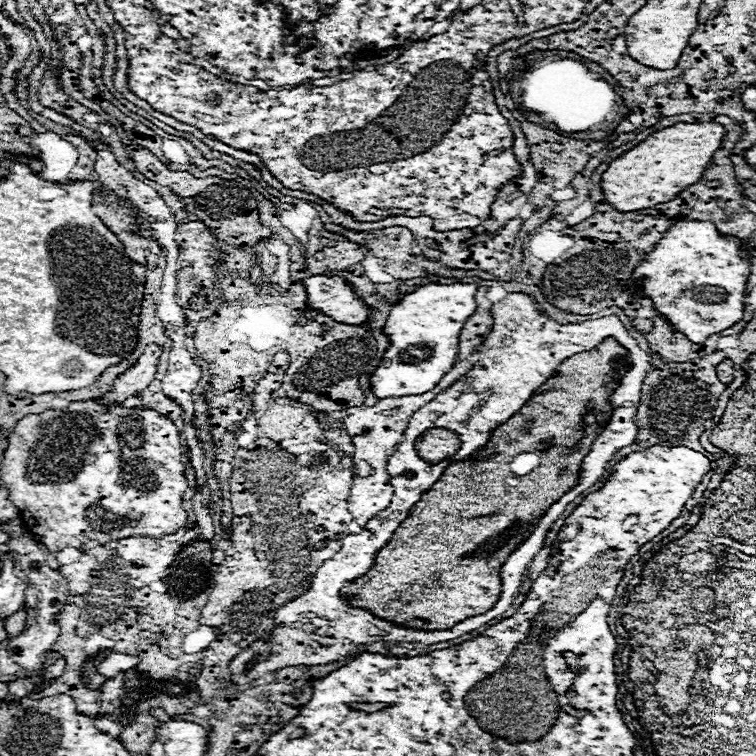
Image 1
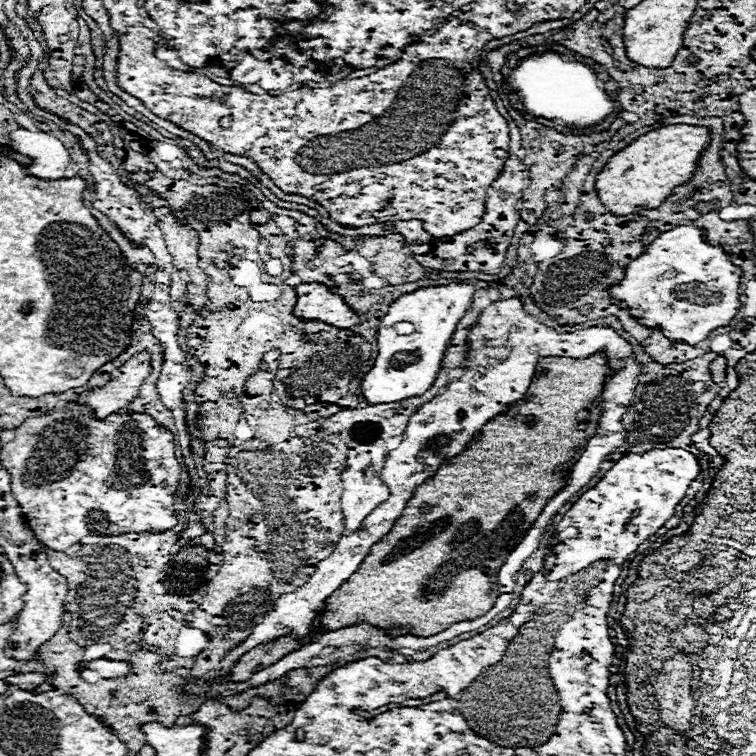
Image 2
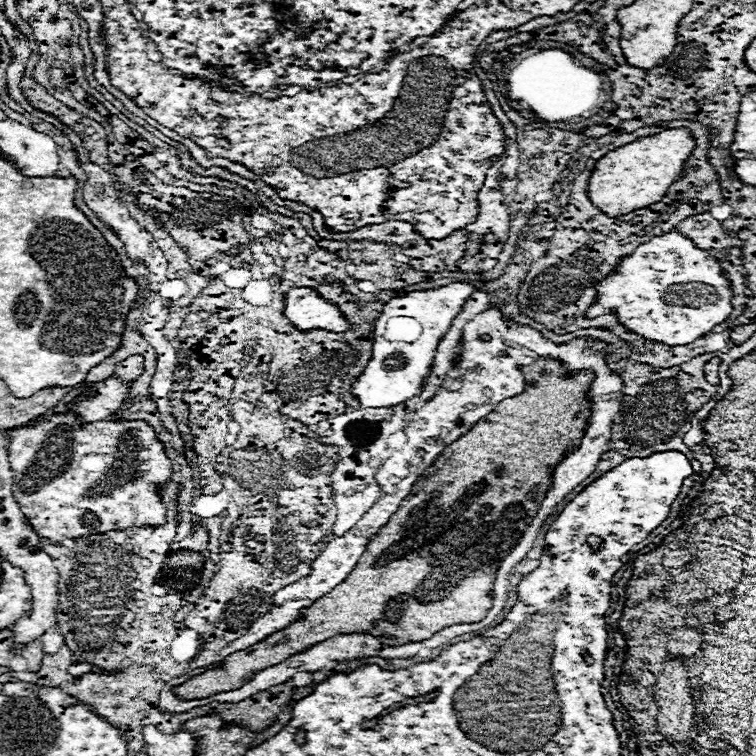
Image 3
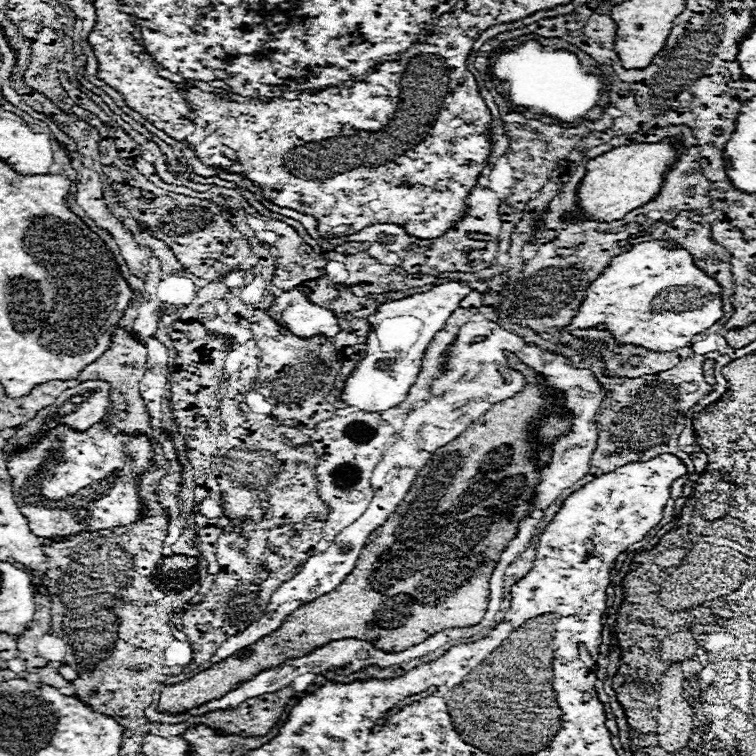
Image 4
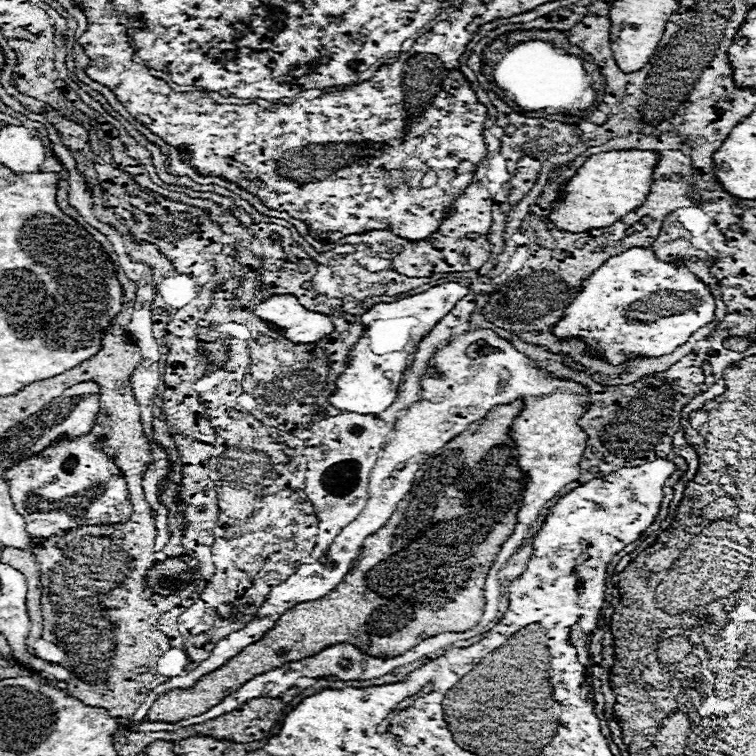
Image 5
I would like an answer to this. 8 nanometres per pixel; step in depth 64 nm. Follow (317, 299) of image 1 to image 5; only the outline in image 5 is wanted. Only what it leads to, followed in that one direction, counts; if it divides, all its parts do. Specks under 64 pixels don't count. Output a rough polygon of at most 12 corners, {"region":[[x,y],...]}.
{"region":[[294,294],[272,296],[254,314],[292,342],[334,332],[326,314]]}

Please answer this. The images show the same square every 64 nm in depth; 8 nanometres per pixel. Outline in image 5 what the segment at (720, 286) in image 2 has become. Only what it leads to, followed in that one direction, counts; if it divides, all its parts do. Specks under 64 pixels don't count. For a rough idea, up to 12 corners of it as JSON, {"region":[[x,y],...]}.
{"region":[[652,248],[606,260],[556,324],[610,364],[714,320],[710,286]]}

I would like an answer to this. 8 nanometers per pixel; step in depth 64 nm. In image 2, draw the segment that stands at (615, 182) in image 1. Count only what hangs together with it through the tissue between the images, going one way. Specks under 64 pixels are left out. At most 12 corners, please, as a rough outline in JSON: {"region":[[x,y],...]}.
{"region":[[664,126],[596,176],[616,216],[660,206],[694,176],[710,128]]}

